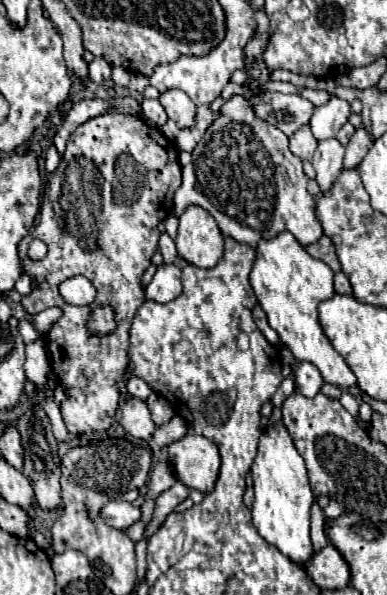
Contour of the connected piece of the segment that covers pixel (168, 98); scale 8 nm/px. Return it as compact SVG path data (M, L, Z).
M166 90L160 98L170 120L178 124L178 128L192 128L196 120L196 104L180 90Z

